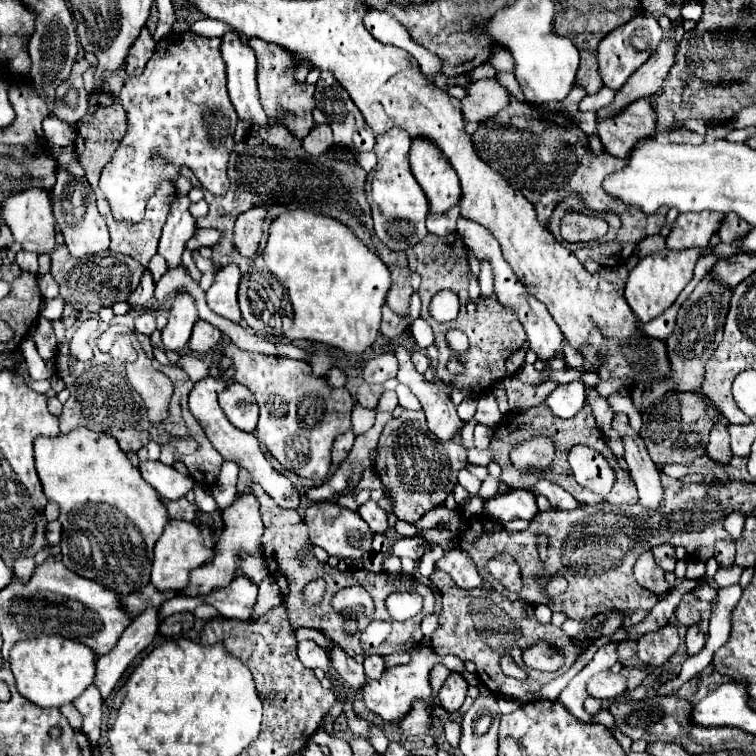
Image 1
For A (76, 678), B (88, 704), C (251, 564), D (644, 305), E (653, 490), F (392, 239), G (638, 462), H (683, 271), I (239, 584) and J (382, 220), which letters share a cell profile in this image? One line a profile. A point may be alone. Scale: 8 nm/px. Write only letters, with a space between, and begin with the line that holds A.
A
B
C
D H
E G
F J
I

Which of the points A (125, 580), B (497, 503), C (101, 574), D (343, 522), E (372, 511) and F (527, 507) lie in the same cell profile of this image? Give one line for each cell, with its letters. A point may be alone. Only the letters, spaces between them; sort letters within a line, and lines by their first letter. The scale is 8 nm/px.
A C
B F
D
E

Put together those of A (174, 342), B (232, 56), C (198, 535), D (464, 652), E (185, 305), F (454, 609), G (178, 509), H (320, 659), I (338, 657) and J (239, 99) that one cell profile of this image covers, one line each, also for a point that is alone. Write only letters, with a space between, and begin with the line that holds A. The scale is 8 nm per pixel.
A E
B J
C
D F
G
H
I

